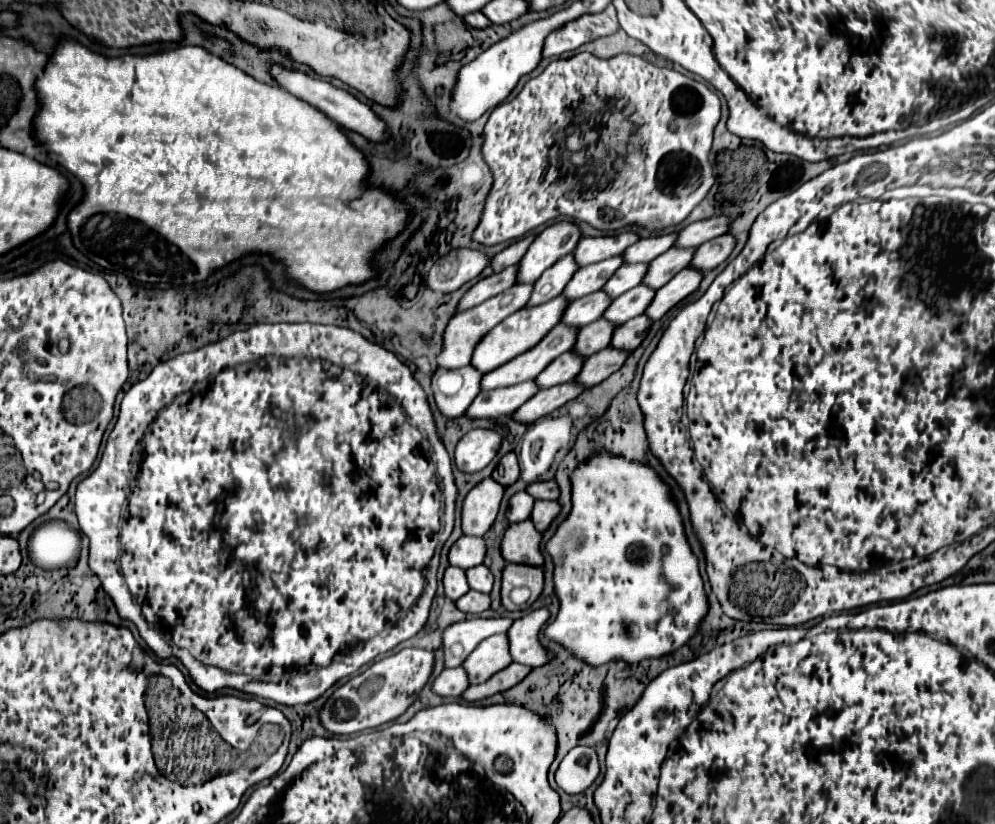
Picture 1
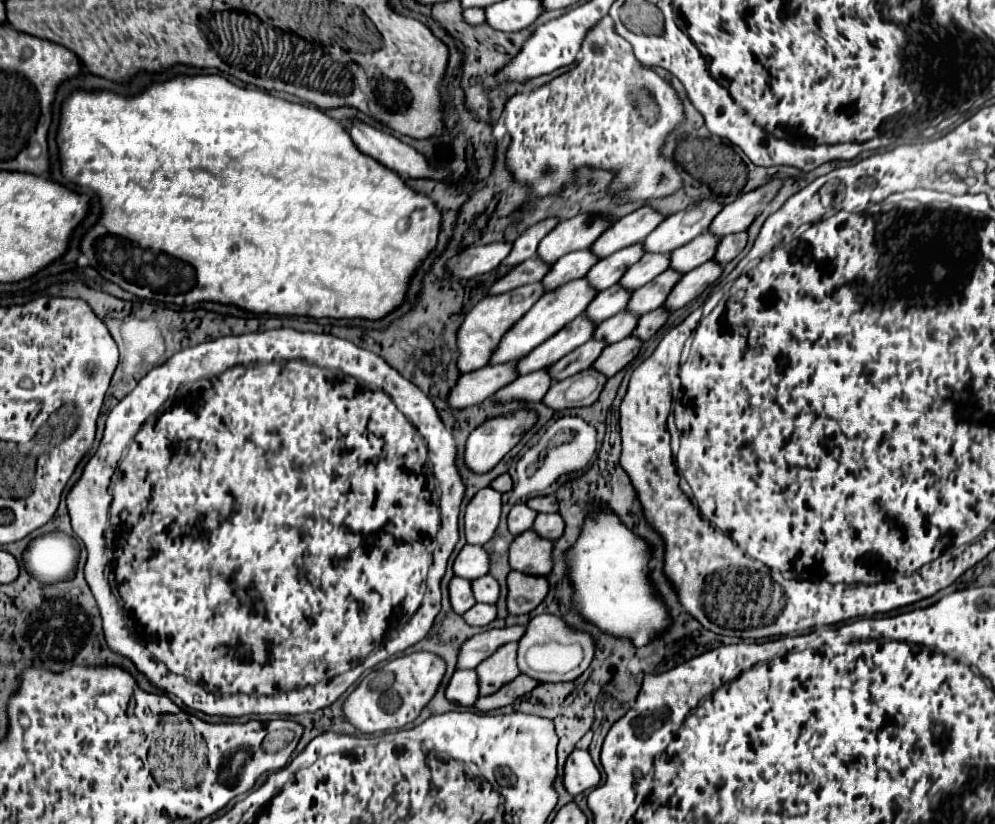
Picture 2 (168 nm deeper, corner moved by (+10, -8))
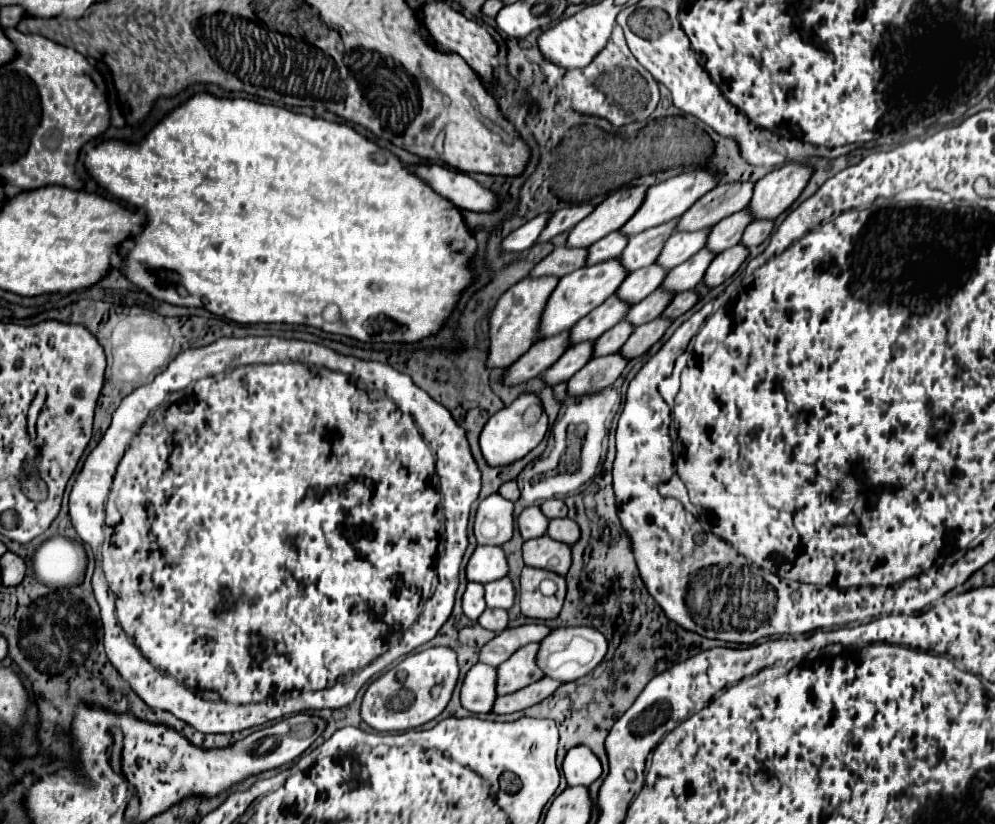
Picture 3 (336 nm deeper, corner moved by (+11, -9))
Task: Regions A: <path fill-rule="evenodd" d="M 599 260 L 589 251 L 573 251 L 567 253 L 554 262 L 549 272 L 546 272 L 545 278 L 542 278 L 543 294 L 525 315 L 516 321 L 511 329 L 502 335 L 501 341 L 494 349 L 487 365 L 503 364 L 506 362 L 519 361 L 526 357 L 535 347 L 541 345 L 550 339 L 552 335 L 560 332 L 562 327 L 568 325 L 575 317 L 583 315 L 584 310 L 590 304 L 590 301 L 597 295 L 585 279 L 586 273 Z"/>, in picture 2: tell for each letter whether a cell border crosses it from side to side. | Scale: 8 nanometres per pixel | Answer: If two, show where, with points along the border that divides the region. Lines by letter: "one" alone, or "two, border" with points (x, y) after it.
A: two, border (584, 277), (567, 281), (554, 290), (543, 293)

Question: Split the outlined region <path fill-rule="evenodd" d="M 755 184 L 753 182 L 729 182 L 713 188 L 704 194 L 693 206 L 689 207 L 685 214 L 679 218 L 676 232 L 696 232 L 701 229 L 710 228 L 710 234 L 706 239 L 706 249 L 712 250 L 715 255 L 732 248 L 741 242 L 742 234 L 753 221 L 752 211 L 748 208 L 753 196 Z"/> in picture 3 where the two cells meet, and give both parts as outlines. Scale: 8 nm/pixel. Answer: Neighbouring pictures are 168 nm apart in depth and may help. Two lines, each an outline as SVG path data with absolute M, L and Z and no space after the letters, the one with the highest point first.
M729 182L704 194L679 218L676 232L696 232L713 227L723 218L748 207L753 196L753 182Z
M748 207L723 218L713 225L708 239L706 239L706 249L712 250L716 255L736 246L741 242L742 234L752 221L752 211Z

